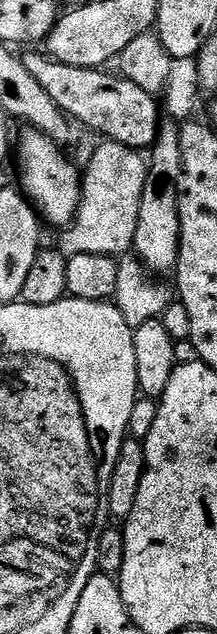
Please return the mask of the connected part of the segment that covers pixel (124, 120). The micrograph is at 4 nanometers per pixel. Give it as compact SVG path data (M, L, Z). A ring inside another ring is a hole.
M39 50L25 51L28 52L23 52L22 58L30 77L34 77L46 93L50 93L50 101L54 101L54 105L58 105L69 120L76 122L77 119L82 126L97 131L98 136L105 140L137 149L151 148L162 122L162 107L153 95L119 74L107 75L104 69L71 67L56 62L47 54L39 55L36 52Z

